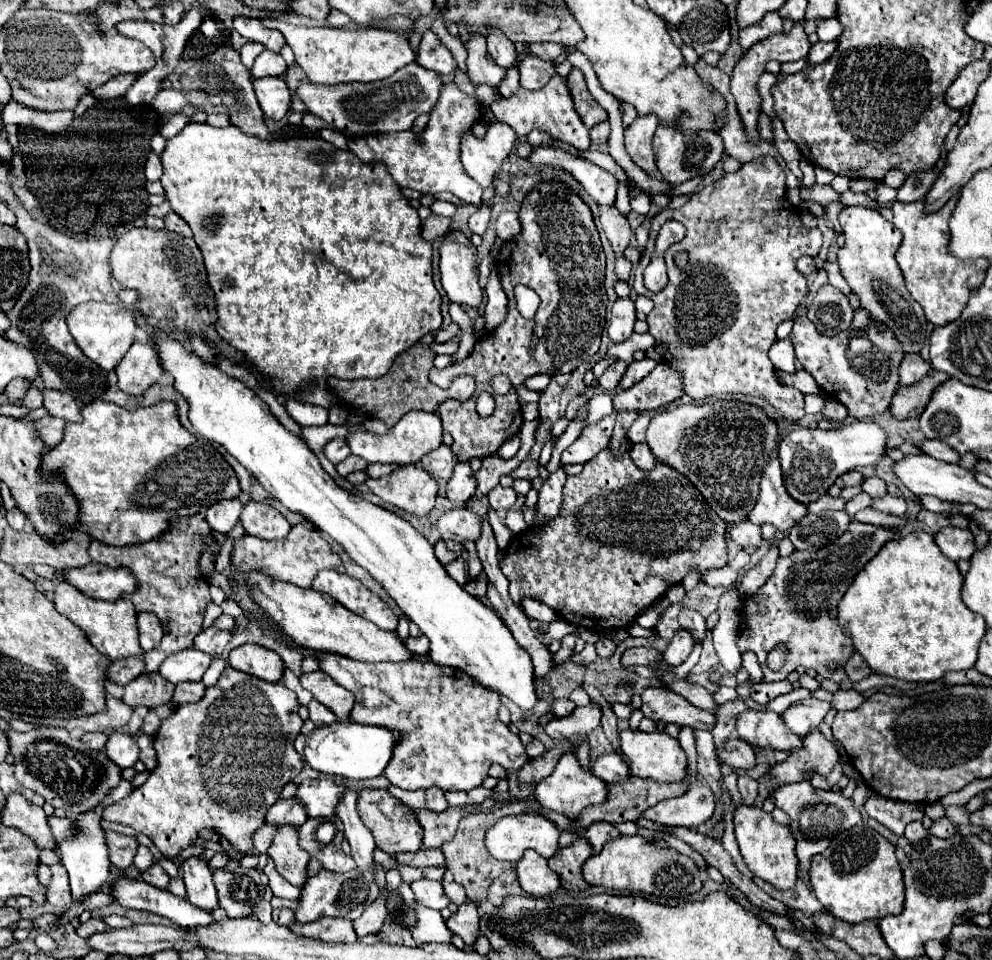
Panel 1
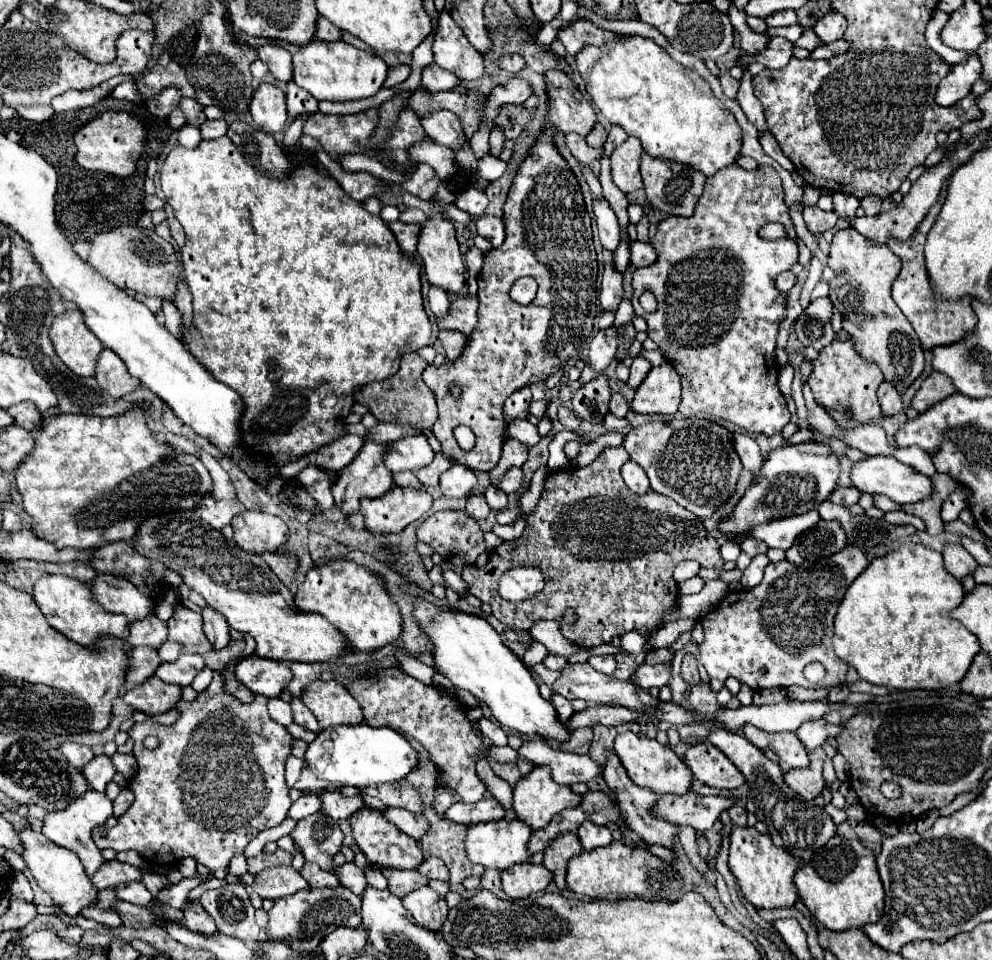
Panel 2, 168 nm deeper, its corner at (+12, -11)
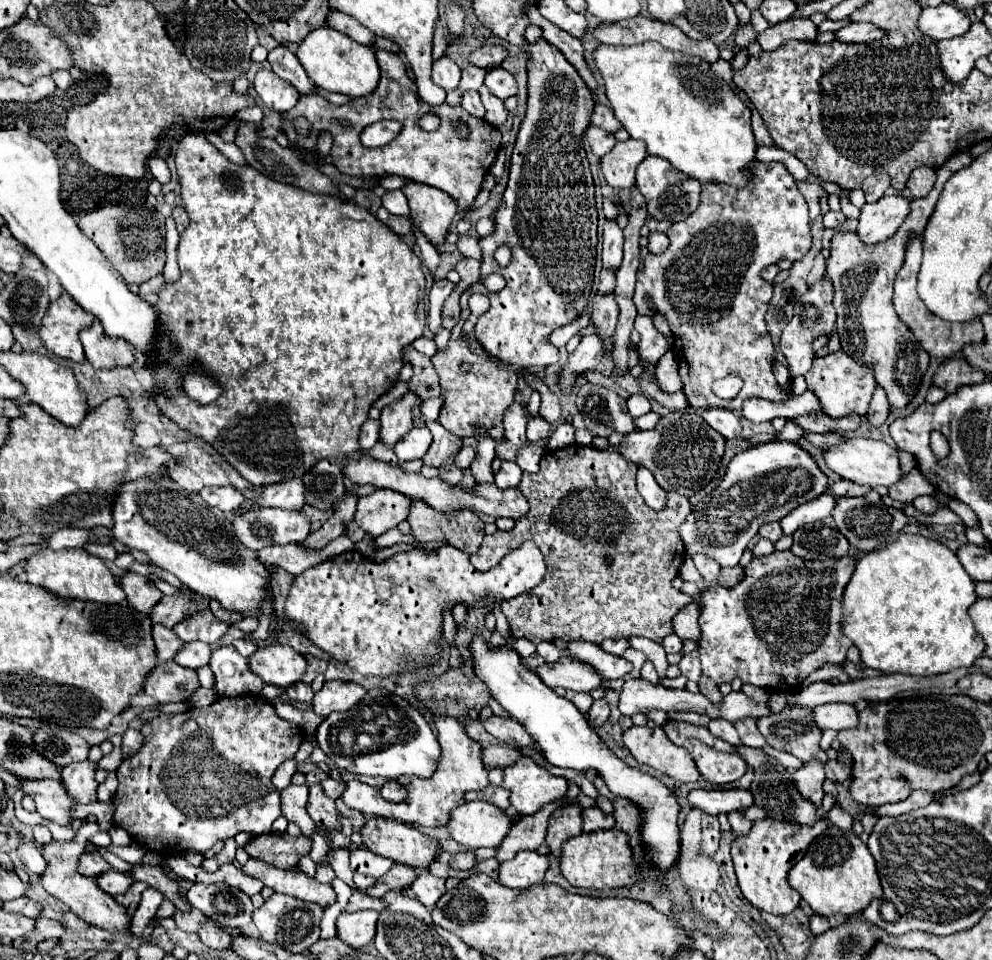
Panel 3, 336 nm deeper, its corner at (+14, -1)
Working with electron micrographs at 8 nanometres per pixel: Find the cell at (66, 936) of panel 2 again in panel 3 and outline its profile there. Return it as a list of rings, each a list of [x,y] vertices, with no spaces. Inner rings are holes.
[[[38,918],[38,928],[36,934],[40,938],[60,938],[64,934],[64,926],[58,920],[48,920],[48,918]]]

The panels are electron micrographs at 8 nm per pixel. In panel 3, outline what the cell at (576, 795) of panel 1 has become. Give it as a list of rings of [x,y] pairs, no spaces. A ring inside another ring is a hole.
[[[522,756],[516,764],[504,770],[502,788],[510,792],[510,804],[520,816],[536,814],[546,802],[566,796],[568,782],[550,774],[532,758]]]

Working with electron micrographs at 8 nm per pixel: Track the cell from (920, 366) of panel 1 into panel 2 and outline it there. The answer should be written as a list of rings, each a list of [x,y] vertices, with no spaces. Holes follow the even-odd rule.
[[[880,384],[878,388],[878,400],[880,400],[880,406],[882,406],[882,412],[886,416],[894,416],[902,410],[902,394],[898,394],[892,384]]]

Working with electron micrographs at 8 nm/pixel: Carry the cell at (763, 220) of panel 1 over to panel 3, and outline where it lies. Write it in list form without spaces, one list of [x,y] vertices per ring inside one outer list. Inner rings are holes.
[[[754,160],[748,166],[752,178],[746,186],[726,186],[720,182],[702,184],[700,206],[686,220],[670,226],[666,236],[670,238],[670,246],[662,254],[648,254],[644,258],[644,268],[638,270],[634,304],[640,314],[648,316],[664,316],[674,334],[674,354],[678,358],[680,378],[684,382],[684,394],[692,408],[726,408],[734,414],[742,412],[742,404],[748,398],[762,398],[770,402],[786,402],[790,396],[782,390],[772,374],[774,360],[772,358],[772,340],[766,330],[764,314],[768,310],[768,302],[772,298],[772,284],[766,282],[760,272],[770,264],[780,260],[802,260],[812,244],[810,234],[810,218],[808,206],[802,194],[796,188],[792,174],[786,170],[782,162],[758,162]],[[644,296],[652,296],[656,310],[652,312]],[[726,376],[740,376],[744,380],[744,388],[734,400],[720,400],[712,392],[714,380]]]

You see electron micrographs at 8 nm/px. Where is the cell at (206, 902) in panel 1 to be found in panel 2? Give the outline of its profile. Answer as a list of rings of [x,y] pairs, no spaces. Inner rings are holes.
[[[188,902],[184,908],[184,918],[182,918],[182,924],[192,930],[192,932],[200,932],[200,934],[206,934],[206,936],[214,936],[218,930],[216,930],[216,924],[214,920],[208,916],[208,912],[198,904],[198,902]]]

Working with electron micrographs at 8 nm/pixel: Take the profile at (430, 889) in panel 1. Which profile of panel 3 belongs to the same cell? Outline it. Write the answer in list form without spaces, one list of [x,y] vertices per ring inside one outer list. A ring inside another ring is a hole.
[[[422,872],[412,884],[410,884],[410,890],[416,894],[418,902],[422,902],[428,910],[432,910],[438,902],[438,898],[446,892],[446,886],[444,886],[444,878],[438,878],[438,876],[432,876],[430,872]]]

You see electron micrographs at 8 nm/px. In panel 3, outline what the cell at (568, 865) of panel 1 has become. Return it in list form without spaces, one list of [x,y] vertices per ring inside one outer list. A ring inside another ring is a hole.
[[[566,804],[558,808],[548,822],[548,834],[546,844],[550,846],[550,852],[560,858],[562,844],[578,834],[582,834],[582,808],[578,804]]]

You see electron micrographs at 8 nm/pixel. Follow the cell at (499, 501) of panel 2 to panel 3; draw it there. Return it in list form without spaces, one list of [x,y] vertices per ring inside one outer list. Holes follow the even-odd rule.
[[[502,462],[502,468],[500,468],[498,474],[494,476],[494,484],[496,484],[500,490],[506,490],[506,488],[518,486],[520,478],[522,478],[522,470],[518,468],[516,462]]]

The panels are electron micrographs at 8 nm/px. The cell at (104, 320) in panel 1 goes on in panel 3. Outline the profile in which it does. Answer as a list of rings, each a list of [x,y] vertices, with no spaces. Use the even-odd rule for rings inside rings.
[[[62,294],[50,304],[42,326],[38,328],[38,334],[44,340],[48,352],[72,362],[84,362],[86,356],[82,350],[80,332],[84,328],[90,328],[92,322],[94,318],[90,318],[90,314],[78,310],[78,306],[74,306],[74,300],[68,294]]]

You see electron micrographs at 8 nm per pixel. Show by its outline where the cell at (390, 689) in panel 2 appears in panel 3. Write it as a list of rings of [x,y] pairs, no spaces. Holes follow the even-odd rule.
[[[492,746],[494,750],[484,750],[482,752],[482,760],[484,760],[484,768],[486,772],[494,770],[494,768],[508,768],[510,764],[514,764],[520,758],[520,750],[512,748],[512,746]]]

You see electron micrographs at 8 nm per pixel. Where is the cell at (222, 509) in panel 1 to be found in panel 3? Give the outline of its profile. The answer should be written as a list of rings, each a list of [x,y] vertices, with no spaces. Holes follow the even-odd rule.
[[[208,486],[200,490],[200,496],[206,504],[216,506],[222,512],[234,512],[244,502],[244,496],[234,486]]]

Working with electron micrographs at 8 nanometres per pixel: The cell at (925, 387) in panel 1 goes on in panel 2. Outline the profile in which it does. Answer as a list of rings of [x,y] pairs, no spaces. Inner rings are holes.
[[[932,372],[920,386],[918,394],[912,400],[912,408],[916,408],[918,412],[928,410],[930,406],[934,406],[936,402],[952,396],[956,392],[956,386],[950,380],[950,392],[948,392],[948,376],[944,376],[942,372]]]

